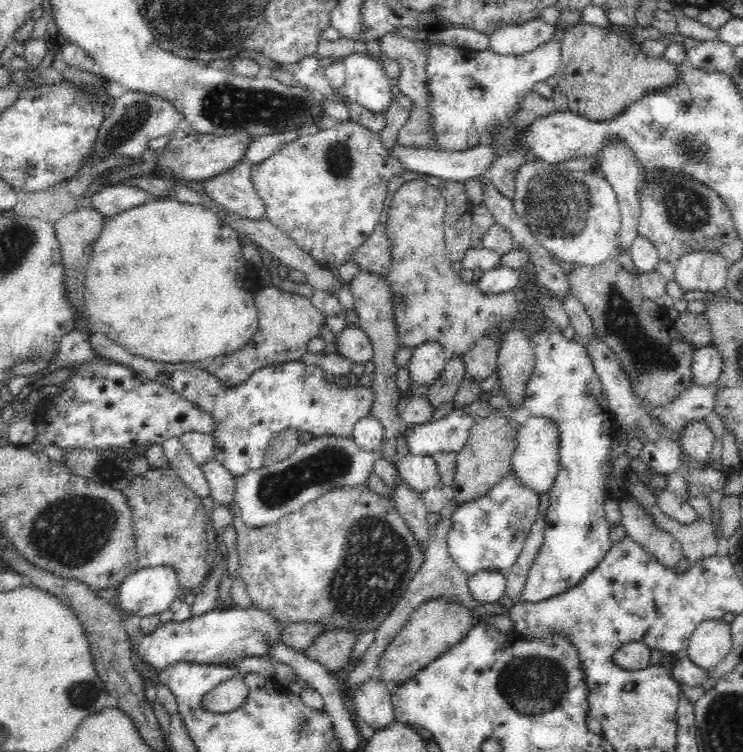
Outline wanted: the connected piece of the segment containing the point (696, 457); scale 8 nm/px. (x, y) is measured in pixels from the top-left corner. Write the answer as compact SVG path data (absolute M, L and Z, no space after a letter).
M704 419L696 423L688 423L681 430L681 444L688 457L700 465L708 465L711 461L711 448L714 442L712 431L706 426Z

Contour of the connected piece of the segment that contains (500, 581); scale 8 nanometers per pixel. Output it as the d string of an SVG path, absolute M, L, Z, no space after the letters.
M486 569L467 578L467 585L477 604L494 604L504 598L506 577L500 569Z

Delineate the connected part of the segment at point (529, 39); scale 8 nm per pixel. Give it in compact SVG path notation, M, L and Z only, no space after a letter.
M542 19L530 20L522 26L504 26L492 32L489 37L489 49L496 54L516 56L530 54L532 50L542 48L544 44L556 42L558 27Z

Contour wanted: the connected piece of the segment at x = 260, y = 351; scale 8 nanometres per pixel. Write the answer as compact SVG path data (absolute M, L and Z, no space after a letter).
M264 287L253 293L253 301L258 310L258 322L251 340L234 352L212 357L212 363L207 367L226 387L238 386L260 368L301 360L308 352L308 342L320 337L322 328L327 326L327 316L320 313L310 299L297 293Z

